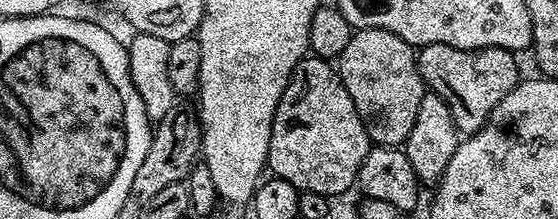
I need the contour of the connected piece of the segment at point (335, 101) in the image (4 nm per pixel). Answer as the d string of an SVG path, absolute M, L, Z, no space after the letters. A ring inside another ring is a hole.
M302 58L288 80L288 88L284 88L284 96L280 96L280 104L272 120L272 136L266 157L269 173L273 177L288 180L288 184L292 184L299 192L307 190L335 196L345 190L355 189L360 164L364 164L364 156L370 151L371 145L356 112L356 104L352 104L352 96L348 96L348 88L344 88L337 69L324 58Z

